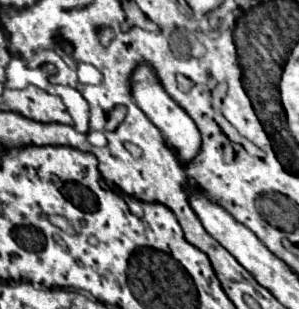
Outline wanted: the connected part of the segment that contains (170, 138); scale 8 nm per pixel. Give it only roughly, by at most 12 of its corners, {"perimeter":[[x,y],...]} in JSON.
{"perimeter":[[150,65],[132,75],[132,95],[186,165],[200,151],[196,123]]}

